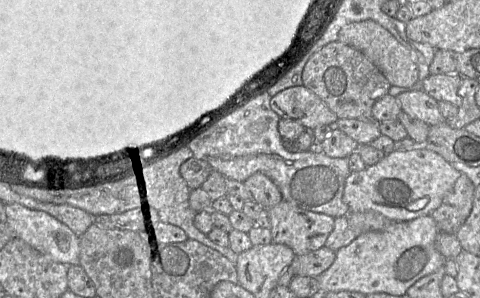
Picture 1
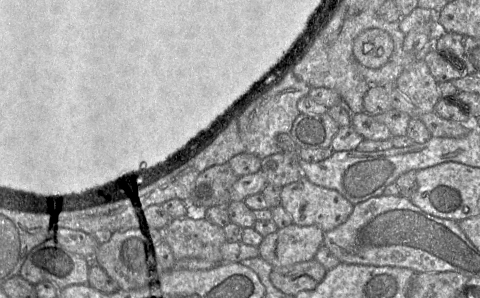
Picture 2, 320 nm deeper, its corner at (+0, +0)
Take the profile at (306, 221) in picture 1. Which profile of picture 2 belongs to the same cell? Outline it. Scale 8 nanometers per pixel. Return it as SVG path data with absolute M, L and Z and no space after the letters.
M305 176L281 188L281 206L298 226L317 226L323 232L344 223L354 204L333 189L317 186Z

